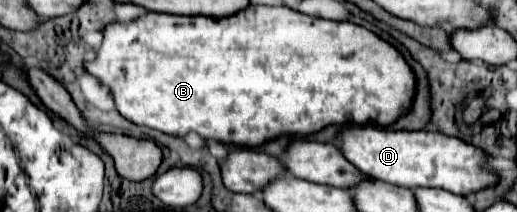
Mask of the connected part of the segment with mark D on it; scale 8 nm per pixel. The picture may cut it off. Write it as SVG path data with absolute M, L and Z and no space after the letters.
M352 126L336 134L336 146L362 174L404 188L442 188L452 194L468 196L496 184L496 176L480 168L486 154L460 138L436 130L390 130L380 126Z

